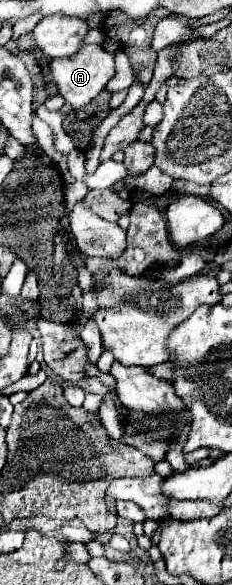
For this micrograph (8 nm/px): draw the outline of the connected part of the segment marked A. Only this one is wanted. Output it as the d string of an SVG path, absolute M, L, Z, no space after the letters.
M85 44L75 56L55 58L51 62L51 80L57 84L59 94L69 102L73 108L81 108L91 102L101 90L105 90L107 82L115 76L115 56L107 52L99 44Z

